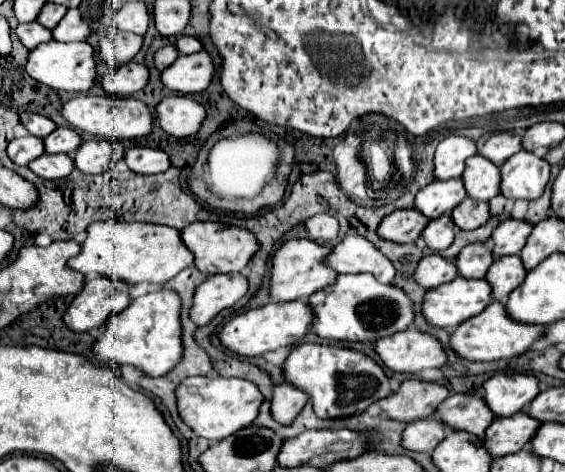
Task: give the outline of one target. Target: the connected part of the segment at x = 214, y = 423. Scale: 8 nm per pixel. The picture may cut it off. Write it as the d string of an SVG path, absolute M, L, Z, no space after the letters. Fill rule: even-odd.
M218 375L210 377L186 377L174 391L180 419L194 431L196 437L220 441L240 429L252 425L262 403L258 387L246 379L224 379Z

